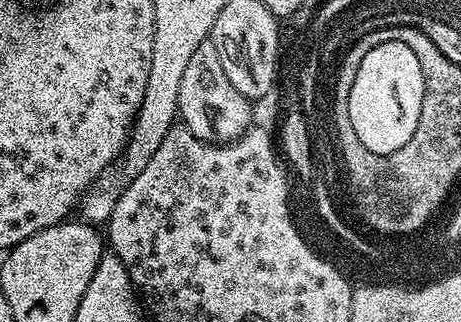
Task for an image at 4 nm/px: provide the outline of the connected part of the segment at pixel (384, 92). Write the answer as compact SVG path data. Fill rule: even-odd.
M388 41L367 52L355 68L356 73L351 73L350 76L350 125L354 127L367 150L374 150L374 154L388 155L391 151L401 149L410 138L414 138L414 130L418 130L418 114L421 113L424 97L422 66L418 66L418 59L414 58L413 50L402 42Z

